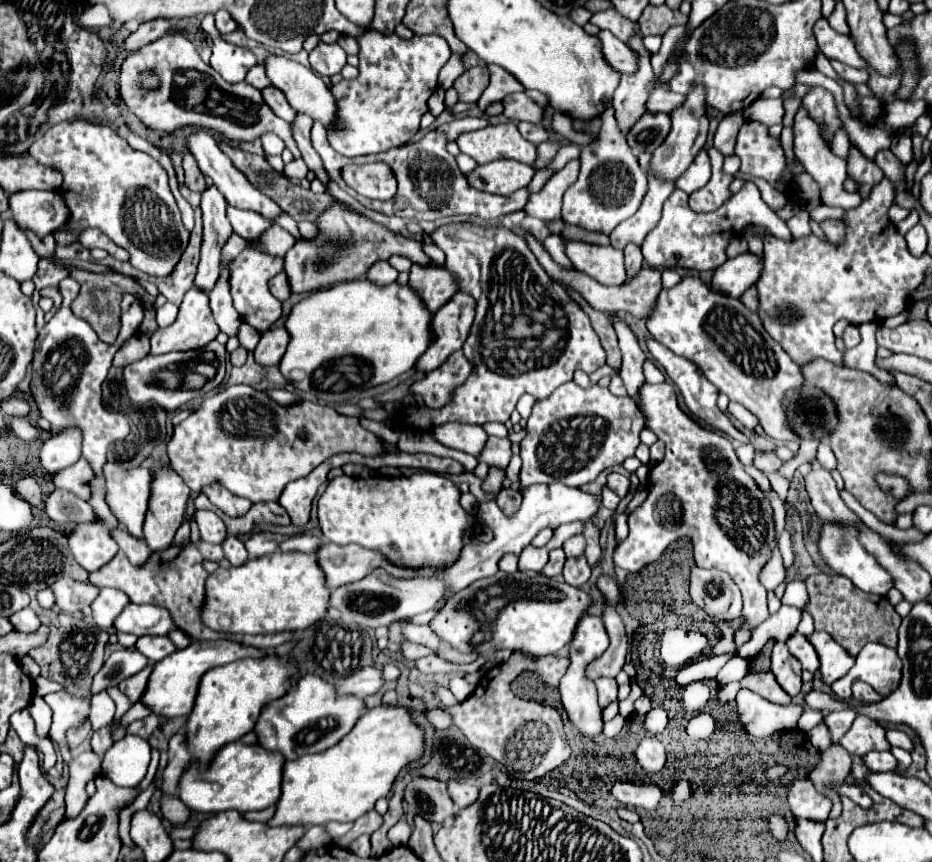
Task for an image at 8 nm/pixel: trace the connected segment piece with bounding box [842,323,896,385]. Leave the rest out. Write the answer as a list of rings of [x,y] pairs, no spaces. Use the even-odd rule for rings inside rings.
[[[870,323],[870,325],[862,325],[860,327],[860,335],[862,335],[862,341],[858,347],[854,349],[846,349],[844,351],[844,361],[842,361],[842,367],[848,367],[848,369],[858,369],[858,371],[866,371],[870,375],[874,375],[876,379],[880,379],[882,383],[896,383],[894,377],[878,367],[874,361],[876,361],[876,333],[878,329],[878,323]]]

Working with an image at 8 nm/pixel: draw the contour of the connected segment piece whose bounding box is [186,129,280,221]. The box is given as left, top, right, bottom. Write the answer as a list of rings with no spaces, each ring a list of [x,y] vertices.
[[[198,129],[198,131],[192,131],[188,137],[186,137],[186,149],[196,157],[198,165],[200,165],[200,171],[212,179],[212,183],[218,185],[218,189],[224,193],[226,201],[232,205],[232,207],[238,207],[238,209],[250,209],[250,211],[256,211],[256,213],[264,213],[264,217],[268,219],[276,219],[280,215],[280,207],[270,199],[270,197],[264,197],[264,193],[260,193],[254,185],[248,183],[248,179],[232,165],[232,161],[220,151],[220,147],[216,145],[214,141],[214,135],[210,131],[204,131],[204,129]]]

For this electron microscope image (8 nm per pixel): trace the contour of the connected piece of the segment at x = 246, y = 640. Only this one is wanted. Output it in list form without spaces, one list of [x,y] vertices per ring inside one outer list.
[[[192,529],[188,543],[172,545],[162,551],[154,551],[154,553],[150,553],[148,561],[140,567],[132,565],[128,561],[128,557],[122,551],[118,551],[118,555],[110,563],[106,563],[96,573],[90,573],[90,581],[100,587],[114,587],[114,589],[128,593],[128,597],[132,597],[132,603],[152,603],[152,605],[168,607],[172,617],[176,617],[176,625],[184,633],[188,633],[192,639],[234,639],[244,645],[260,647],[264,651],[274,649],[282,643],[290,643],[290,641],[298,643],[302,639],[300,631],[282,631],[282,633],[268,633],[268,635],[234,635],[234,633],[212,631],[210,627],[206,627],[200,619],[200,609],[204,607],[204,601],[206,601],[204,585],[208,579],[208,571],[202,567],[204,557],[200,555],[200,551],[196,547],[198,541],[200,541],[200,533],[196,529]]]

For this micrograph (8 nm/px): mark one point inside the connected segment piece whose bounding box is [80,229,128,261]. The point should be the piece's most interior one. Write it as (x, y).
(90, 238)

